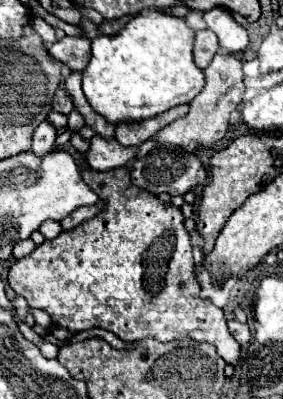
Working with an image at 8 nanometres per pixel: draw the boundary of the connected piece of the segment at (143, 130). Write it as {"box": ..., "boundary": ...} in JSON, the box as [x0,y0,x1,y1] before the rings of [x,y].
{"box":[115,105,188,145],"boundary":[[[180,105],[176,109],[170,109],[168,113],[160,113],[160,117],[150,117],[140,123],[119,123],[116,125],[115,138],[120,145],[142,145],[152,135],[156,135],[162,127],[172,123],[176,117],[182,117],[188,113],[188,105]]]}

